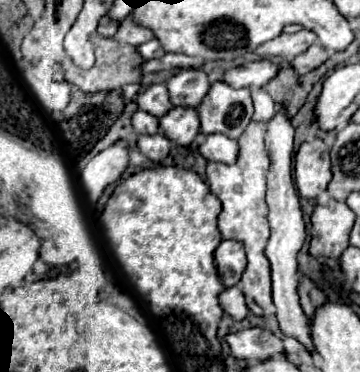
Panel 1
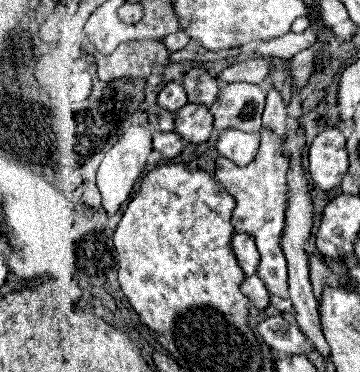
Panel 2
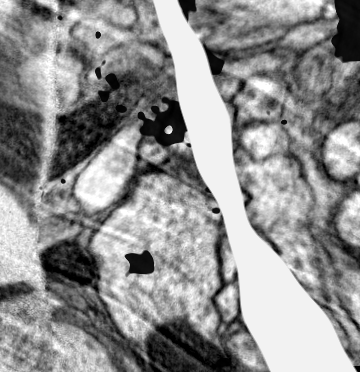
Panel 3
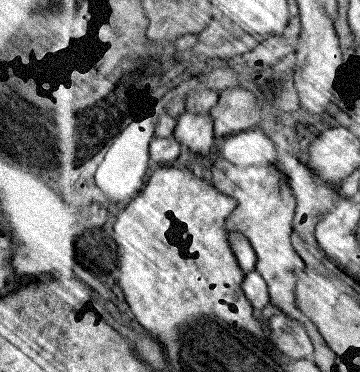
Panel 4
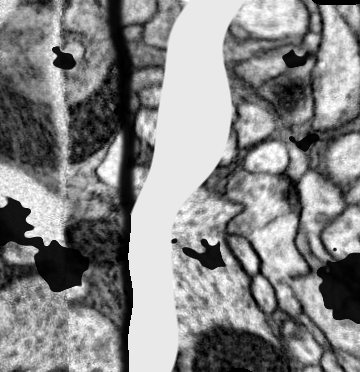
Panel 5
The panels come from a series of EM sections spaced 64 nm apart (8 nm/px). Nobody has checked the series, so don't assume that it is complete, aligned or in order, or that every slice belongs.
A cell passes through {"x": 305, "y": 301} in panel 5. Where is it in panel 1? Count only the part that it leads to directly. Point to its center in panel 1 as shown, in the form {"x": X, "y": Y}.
{"x": 353, "y": 364}

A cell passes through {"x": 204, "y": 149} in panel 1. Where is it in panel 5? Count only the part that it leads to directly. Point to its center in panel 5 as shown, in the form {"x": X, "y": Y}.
{"x": 267, "y": 157}

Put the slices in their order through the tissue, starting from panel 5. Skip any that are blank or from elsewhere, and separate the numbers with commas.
5, 4, 3, 2, 1

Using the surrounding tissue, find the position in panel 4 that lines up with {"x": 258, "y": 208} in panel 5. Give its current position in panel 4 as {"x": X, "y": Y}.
{"x": 251, "y": 203}

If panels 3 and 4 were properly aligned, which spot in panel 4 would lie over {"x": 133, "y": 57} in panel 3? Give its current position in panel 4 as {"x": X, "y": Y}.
{"x": 141, "y": 54}

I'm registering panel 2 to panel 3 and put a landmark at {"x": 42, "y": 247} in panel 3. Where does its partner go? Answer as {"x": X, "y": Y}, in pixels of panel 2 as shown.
{"x": 74, "y": 233}

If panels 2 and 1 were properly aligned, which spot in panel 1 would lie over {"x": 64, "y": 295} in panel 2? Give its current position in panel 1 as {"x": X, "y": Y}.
{"x": 90, "y": 283}

